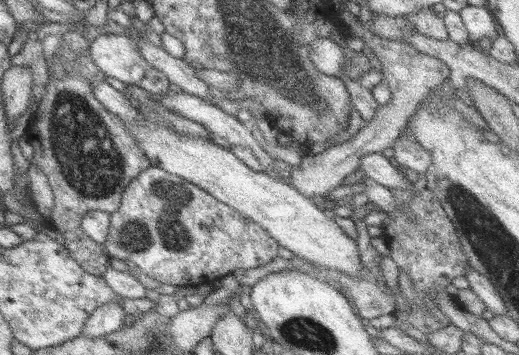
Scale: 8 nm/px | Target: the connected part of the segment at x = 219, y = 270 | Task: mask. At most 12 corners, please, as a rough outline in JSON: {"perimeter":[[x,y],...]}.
{"perimeter":[[151,166],[101,245],[183,287],[257,268],[258,224]]}

